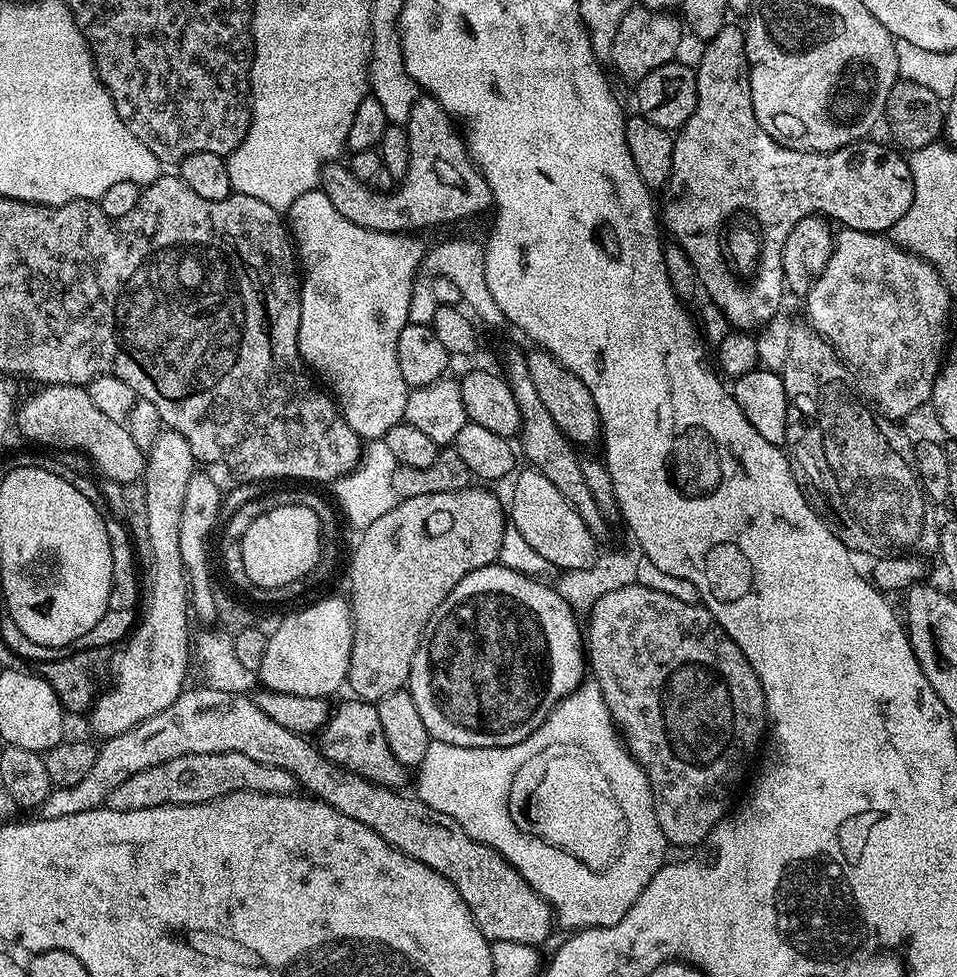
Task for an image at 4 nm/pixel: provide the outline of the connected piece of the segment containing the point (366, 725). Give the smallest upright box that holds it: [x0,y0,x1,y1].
[318,698,406,789]

